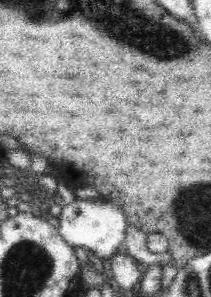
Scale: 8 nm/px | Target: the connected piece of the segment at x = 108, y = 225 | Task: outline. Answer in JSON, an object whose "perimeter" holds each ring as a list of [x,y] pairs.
{"perimeter":[[[75,199],[70,204],[62,206],[61,214],[57,218],[59,234],[70,248],[83,247],[90,253],[97,253],[105,262],[123,248],[127,223],[123,211],[107,200],[89,202],[89,200]]]}

